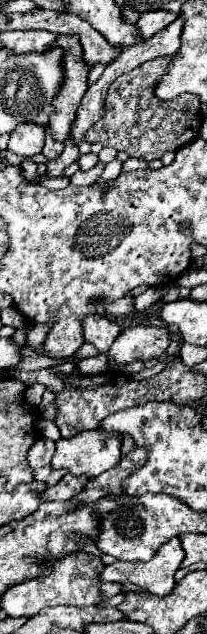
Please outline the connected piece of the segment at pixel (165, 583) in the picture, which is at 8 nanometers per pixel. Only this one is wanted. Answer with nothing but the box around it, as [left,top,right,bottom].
[100,537,184,597]

